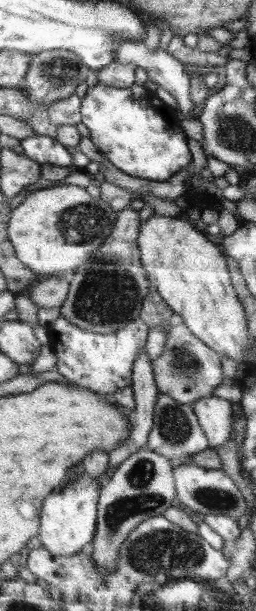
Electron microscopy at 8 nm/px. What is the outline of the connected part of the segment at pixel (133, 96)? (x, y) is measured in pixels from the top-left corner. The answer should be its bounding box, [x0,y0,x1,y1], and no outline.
[81,82,190,181]

